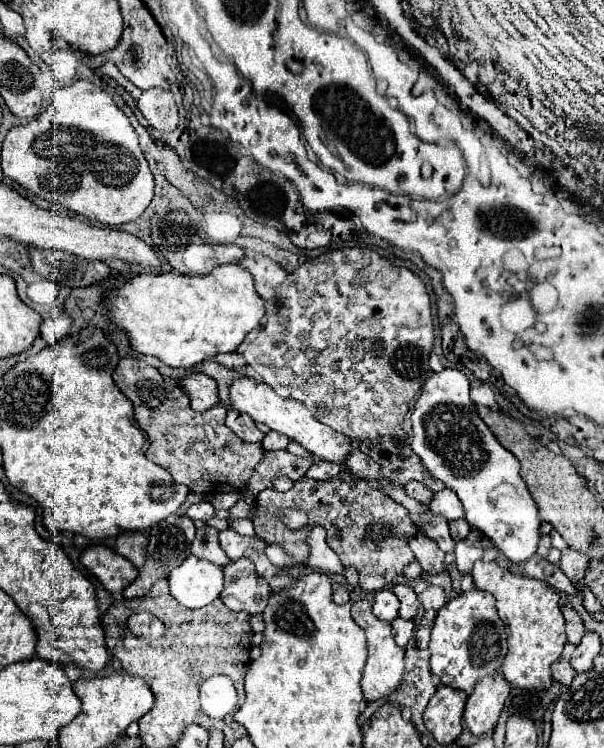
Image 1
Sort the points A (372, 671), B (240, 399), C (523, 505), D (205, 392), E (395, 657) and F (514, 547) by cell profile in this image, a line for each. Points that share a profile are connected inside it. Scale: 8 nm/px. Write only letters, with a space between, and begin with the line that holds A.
A E
B
C F
D

